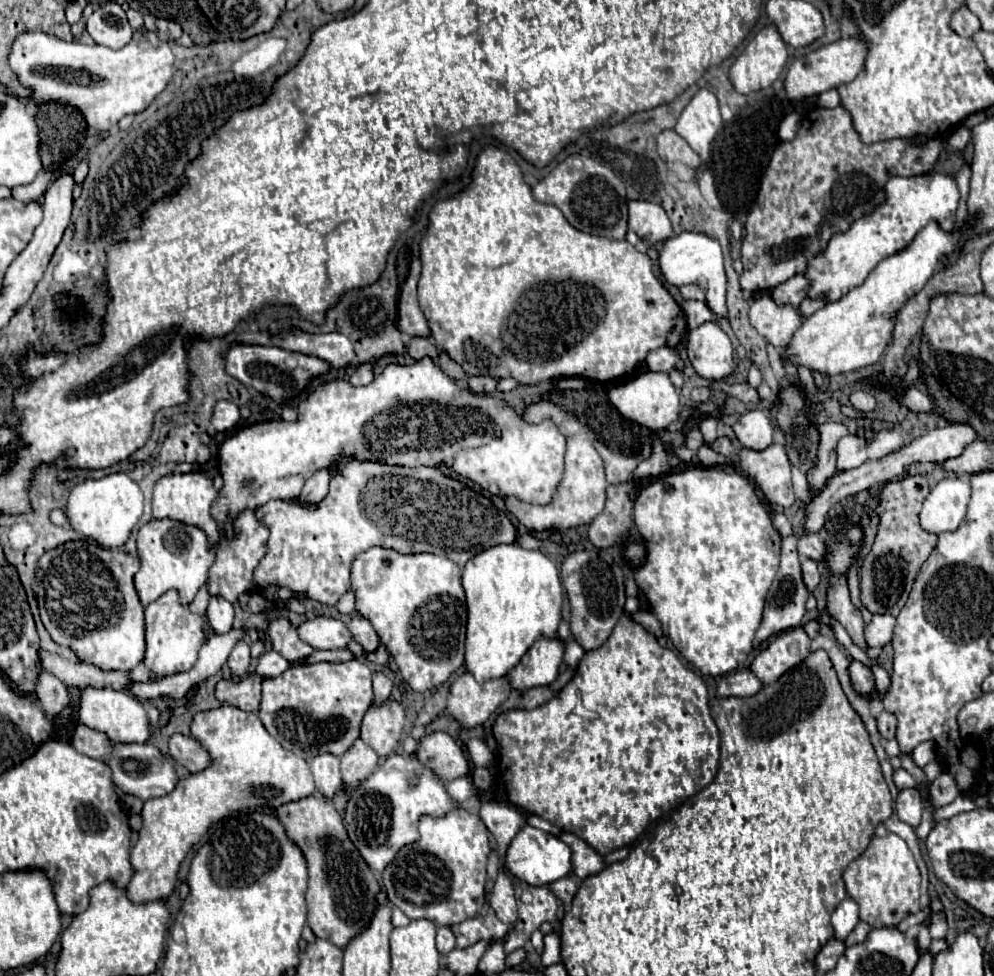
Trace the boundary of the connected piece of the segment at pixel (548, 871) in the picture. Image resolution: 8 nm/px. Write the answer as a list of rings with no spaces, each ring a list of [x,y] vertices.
[[[525,825],[507,849],[507,869],[515,877],[519,877],[521,881],[525,881],[529,885],[549,885],[557,879],[567,877],[573,871],[571,849],[559,837],[555,837],[551,833],[545,833],[541,829],[535,829],[531,825]]]

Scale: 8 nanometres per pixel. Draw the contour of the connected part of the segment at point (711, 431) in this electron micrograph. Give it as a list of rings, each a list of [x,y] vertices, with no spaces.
[[[713,417],[703,419],[701,425],[699,425],[699,429],[701,429],[703,439],[705,439],[707,445],[711,445],[711,443],[717,439],[717,419],[713,419]]]

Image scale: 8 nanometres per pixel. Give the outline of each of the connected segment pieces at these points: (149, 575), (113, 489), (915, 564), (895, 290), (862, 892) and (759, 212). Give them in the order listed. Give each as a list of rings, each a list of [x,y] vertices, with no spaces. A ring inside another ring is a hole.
[[[151,519],[147,525],[143,525],[137,535],[137,551],[141,569],[135,573],[135,589],[143,607],[157,601],[169,589],[175,589],[181,603],[189,605],[199,587],[205,585],[207,571],[215,561],[213,551],[207,549],[205,533],[193,525],[173,519]]]
[[[111,473],[103,479],[89,479],[77,485],[69,495],[65,513],[69,525],[84,538],[95,539],[103,547],[117,549],[129,539],[133,527],[143,515],[143,493],[127,473]]]
[[[913,475],[913,477],[905,477],[903,481],[889,483],[879,493],[881,503],[875,507],[875,511],[879,513],[881,523],[877,529],[875,543],[867,553],[861,569],[861,603],[873,615],[877,613],[897,615],[901,611],[901,607],[907,603],[911,585],[921,565],[935,549],[937,537],[933,533],[923,531],[919,525],[919,511],[927,495],[929,495],[929,485],[927,479],[921,475]]]
[[[929,223],[907,249],[883,259],[861,287],[851,289],[841,301],[829,303],[805,319],[803,327],[795,331],[791,343],[783,349],[783,361],[823,375],[847,373],[877,363],[893,337],[897,311],[939,271],[939,259],[943,255],[951,257],[959,247],[957,233],[945,233],[937,223]]]
[[[893,833],[885,837],[873,837],[865,853],[849,863],[843,879],[849,897],[859,903],[861,921],[869,923],[871,927],[893,927],[919,911],[919,867],[907,843]]]
[[[843,107],[819,109],[819,117],[805,131],[799,131],[793,141],[785,141],[775,149],[761,179],[757,199],[745,223],[741,245],[741,261],[745,269],[741,273],[741,287],[745,287],[747,291],[769,291],[803,271],[807,261],[815,253],[825,249],[833,233],[847,231],[855,219],[859,219],[863,213],[869,213],[883,201],[883,187],[893,175],[927,173],[935,165],[939,151],[939,139],[931,139],[925,147],[915,147],[905,139],[889,139],[865,145],[859,141],[859,135],[851,125],[851,115]]]

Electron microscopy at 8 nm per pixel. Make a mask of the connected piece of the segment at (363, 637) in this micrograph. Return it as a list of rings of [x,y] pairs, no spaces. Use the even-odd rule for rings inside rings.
[[[353,617],[349,623],[349,631],[353,633],[355,641],[359,641],[363,645],[365,651],[375,651],[379,645],[379,637],[371,625],[371,621],[367,621],[365,617]]]

